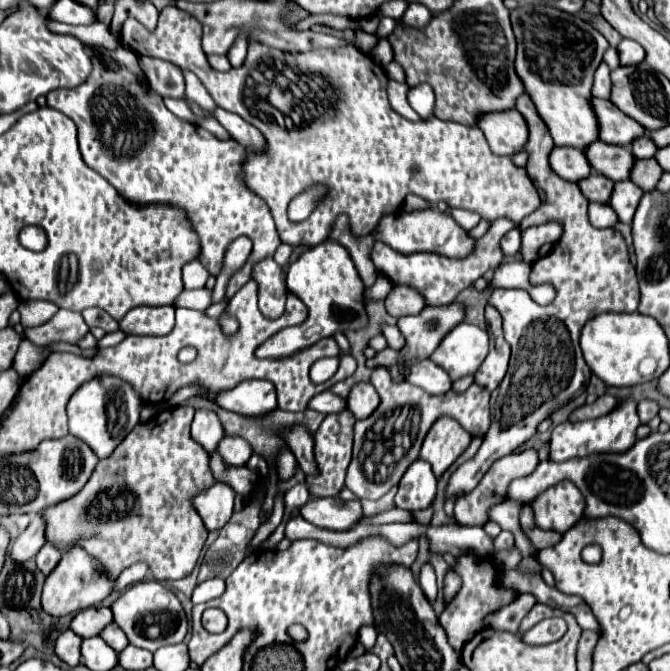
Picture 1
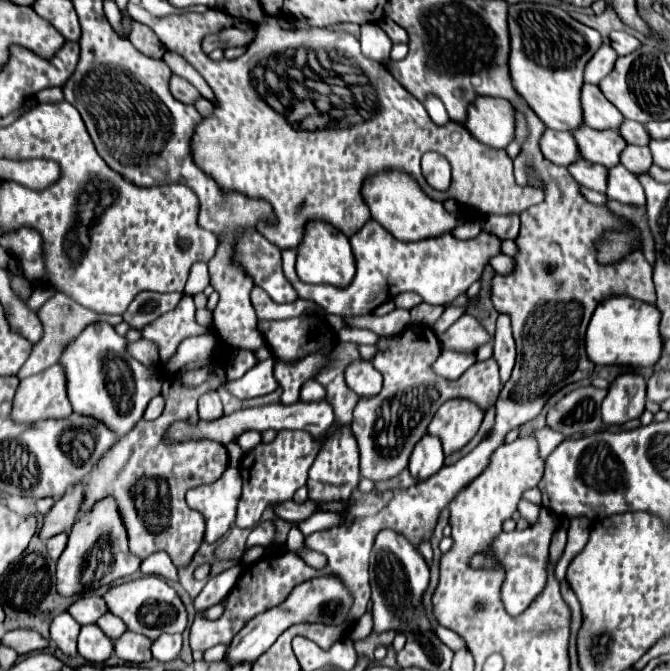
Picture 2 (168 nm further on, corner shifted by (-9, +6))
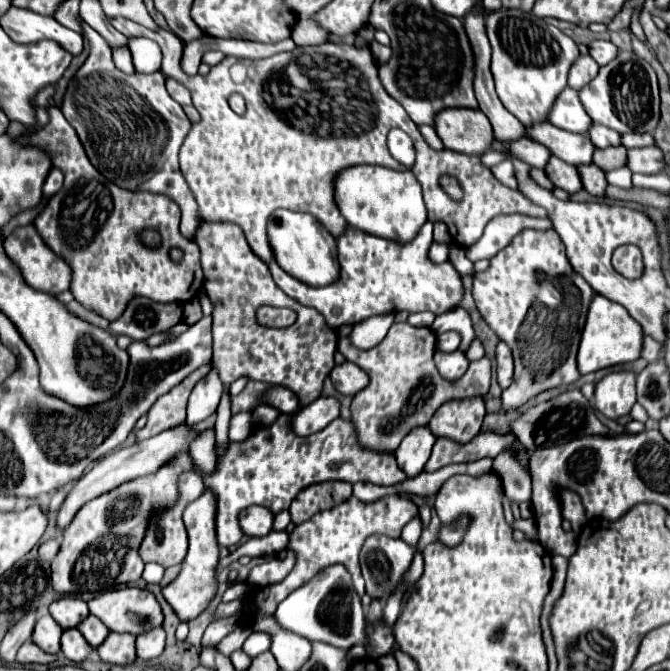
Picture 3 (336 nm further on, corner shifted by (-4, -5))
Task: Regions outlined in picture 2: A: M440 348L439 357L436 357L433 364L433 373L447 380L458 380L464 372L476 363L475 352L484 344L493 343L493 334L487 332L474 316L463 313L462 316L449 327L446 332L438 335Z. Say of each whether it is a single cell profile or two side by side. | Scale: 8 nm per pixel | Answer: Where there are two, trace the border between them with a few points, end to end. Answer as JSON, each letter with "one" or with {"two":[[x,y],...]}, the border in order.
{"A":{"two":[[442,349],[458,351],[474,355]]}}

